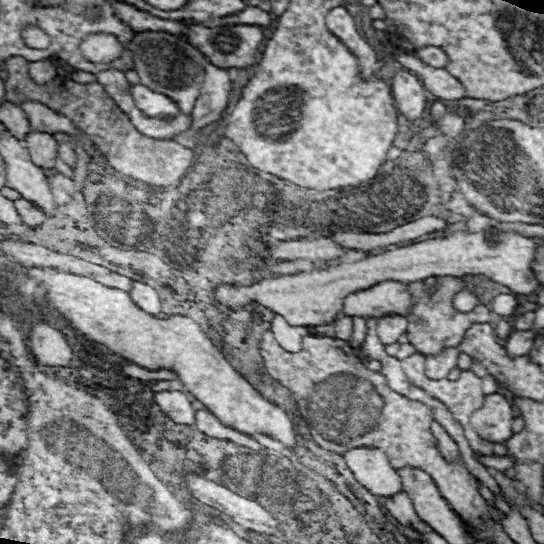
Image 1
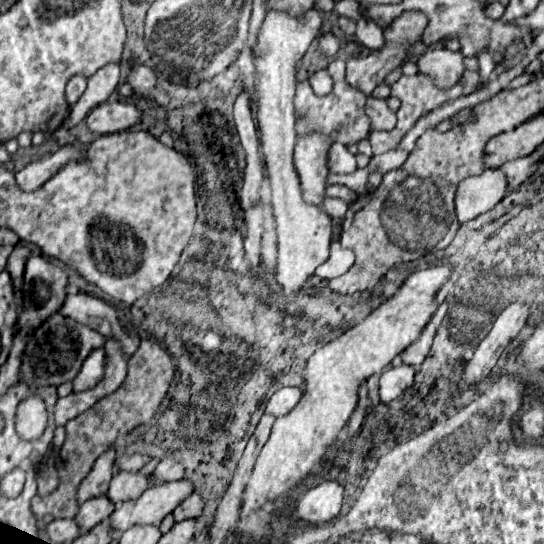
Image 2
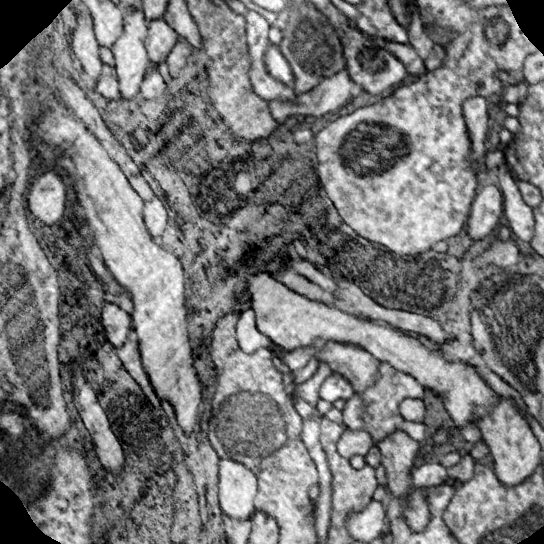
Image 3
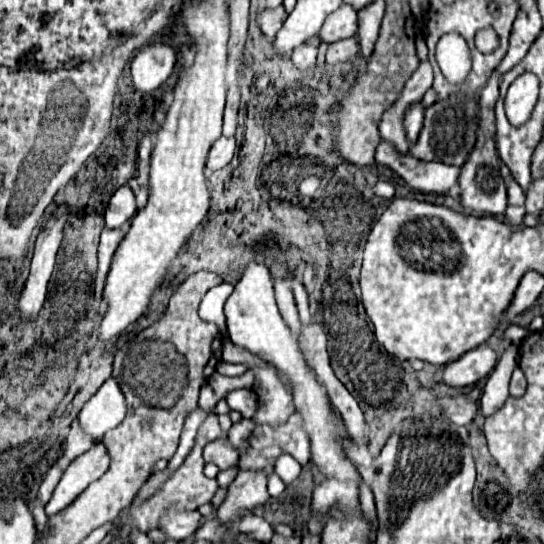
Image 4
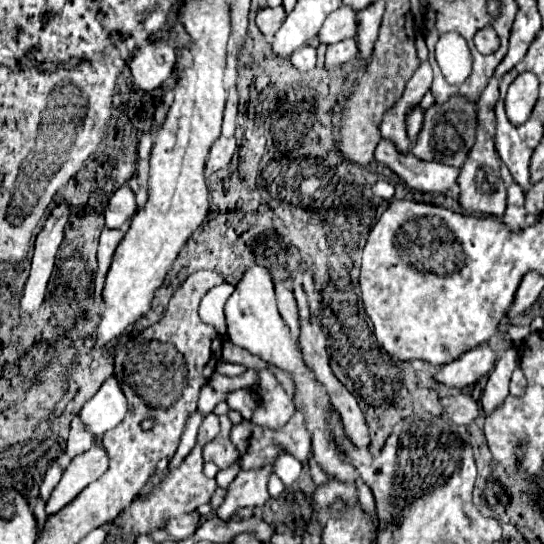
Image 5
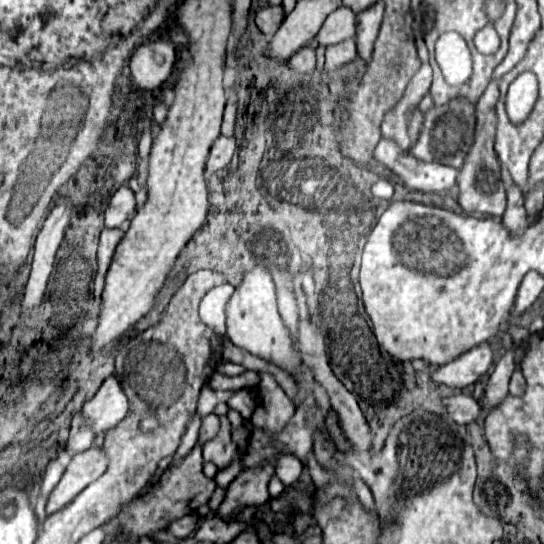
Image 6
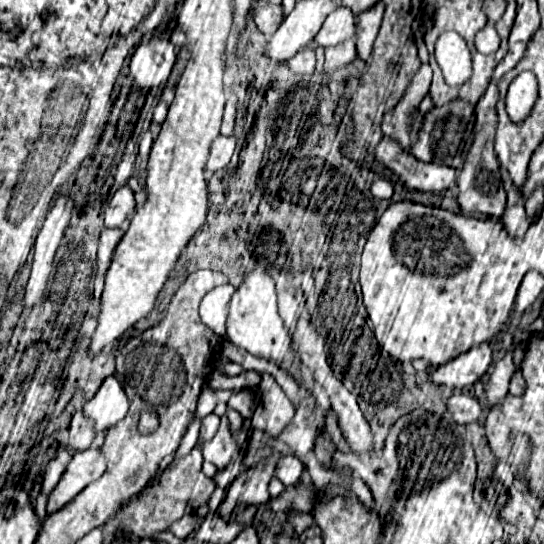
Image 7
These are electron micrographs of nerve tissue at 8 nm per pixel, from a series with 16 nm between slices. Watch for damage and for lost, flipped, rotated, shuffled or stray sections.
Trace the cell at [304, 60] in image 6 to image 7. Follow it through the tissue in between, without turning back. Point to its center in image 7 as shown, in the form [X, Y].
[303, 64]

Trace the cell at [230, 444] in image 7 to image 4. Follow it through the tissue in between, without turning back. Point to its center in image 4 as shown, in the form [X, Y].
[219, 451]

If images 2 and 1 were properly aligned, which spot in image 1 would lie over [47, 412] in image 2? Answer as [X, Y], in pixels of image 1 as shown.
[109, 63]

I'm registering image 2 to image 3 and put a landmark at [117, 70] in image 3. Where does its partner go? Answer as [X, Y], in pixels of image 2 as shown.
[174, 507]

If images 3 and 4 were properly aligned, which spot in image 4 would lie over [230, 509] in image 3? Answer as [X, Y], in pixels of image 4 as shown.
[84, 423]

